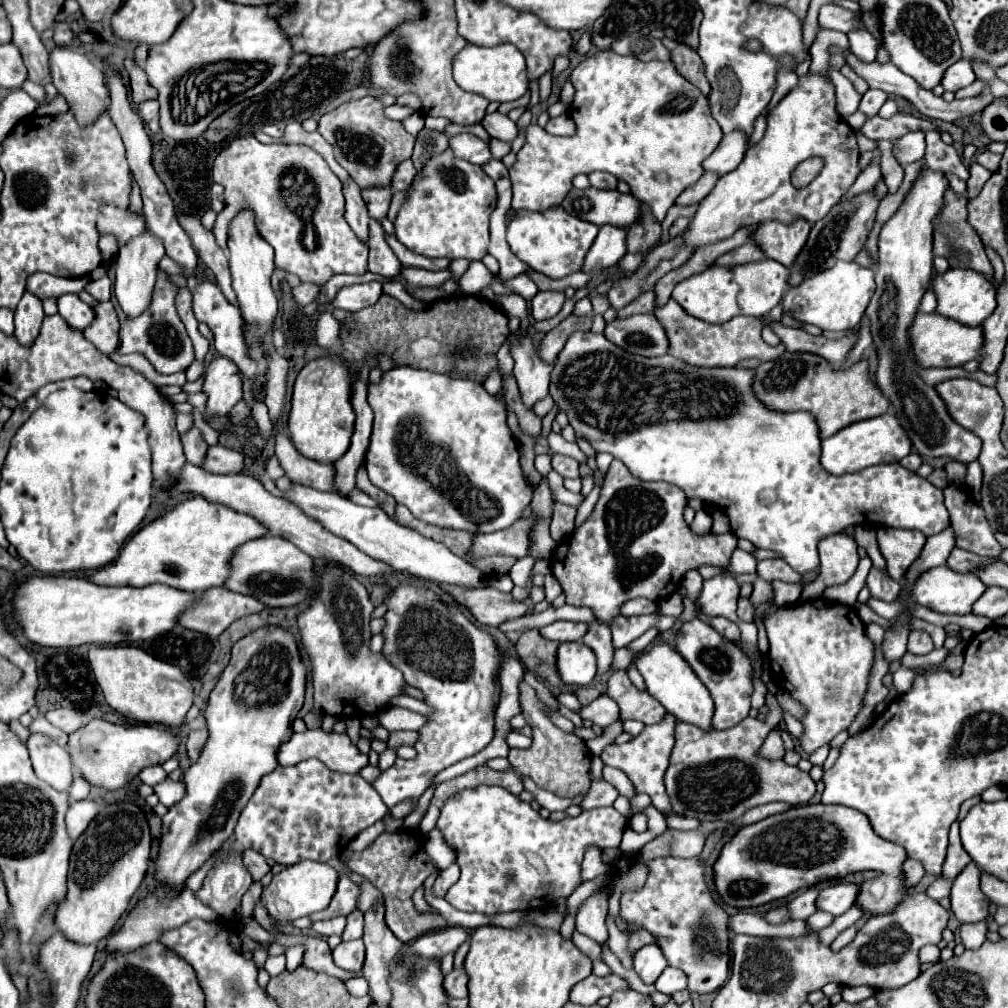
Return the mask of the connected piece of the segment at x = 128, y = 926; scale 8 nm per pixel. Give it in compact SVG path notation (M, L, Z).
M184 888L176 898L172 900L166 900L166 902L158 902L156 898L148 896L144 898L142 902L138 902L138 906L128 914L124 926L110 936L108 940L108 952L130 952L130 950L136 950L138 946L142 944L148 944L148 942L156 942L160 938L160 932L162 930L168 930L168 928L176 928L192 918L204 918L204 920L214 920L218 914L212 912L212 908L204 906L198 898L194 898L192 890Z

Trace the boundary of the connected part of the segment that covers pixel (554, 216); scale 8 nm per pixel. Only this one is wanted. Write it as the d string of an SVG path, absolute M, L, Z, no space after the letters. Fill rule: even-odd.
M556 206L548 212L524 212L520 210L516 218L508 224L508 244L512 252L526 262L532 270L546 274L548 278L564 278L578 272L588 248L598 234L596 224L588 224L576 216L568 216L564 208Z

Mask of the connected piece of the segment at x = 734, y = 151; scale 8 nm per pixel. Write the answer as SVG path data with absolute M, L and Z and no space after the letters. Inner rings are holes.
M740 130L728 132L718 144L718 148L712 152L712 156L704 160L704 170L718 172L720 176L724 176L734 168L738 168L748 148L750 148L750 136L746 132L740 132Z

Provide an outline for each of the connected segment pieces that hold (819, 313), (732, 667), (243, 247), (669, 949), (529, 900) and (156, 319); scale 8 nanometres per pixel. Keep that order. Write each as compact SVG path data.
M836 262L832 268L790 288L782 300L782 308L804 324L818 326L826 332L842 332L858 326L874 290L874 272L870 268L858 266L856 262Z
M692 618L690 622L684 622L682 628L676 634L676 650L680 656L690 664L690 668L696 672L696 676L704 682L704 685L714 700L716 712L714 712L714 728L724 730L730 726L736 726L740 720L748 716L751 709L751 695L753 685L751 682L750 660L742 650L720 636L714 628L704 624L700 618Z
M244 208L232 220L228 230L228 250L230 250L230 270L232 270L232 286L240 302L240 314L246 322L246 344L250 346L250 354L256 362L260 362L260 348L256 348L260 336L264 336L272 328L272 320L278 312L278 300L274 290L270 288L270 276L274 272L274 250L266 240L262 240L254 212Z
M656 858L650 864L650 874L642 890L628 892L620 900L620 916L628 924L644 926L648 932L658 936L658 946L662 948L670 966L684 970L688 976L688 990L698 994L716 992L728 978L728 962L730 962L730 936L726 928L728 914L714 902L714 894L710 886L704 882L702 864L698 858L682 860L682 858Z
M476 786L452 794L440 808L436 828L442 832L446 844L456 852L456 864L460 866L460 880L446 892L446 902L462 912L514 912L528 908L546 908L562 896L570 896L580 884L580 864L586 848L596 846L616 848L620 846L622 832L628 826L628 818L616 812L612 806L602 806L582 812L578 818L564 818L552 822L542 818L528 802L502 786Z
M158 272L158 280L154 286L151 304L148 312L142 312L136 318L126 318L126 322L120 328L120 354L142 354L150 360L154 370L158 374L174 374L174 372L184 372L192 362L194 362L194 350L192 342L188 338L188 332L178 318L176 306L174 306L174 296L176 296L176 286L168 282L164 272Z

